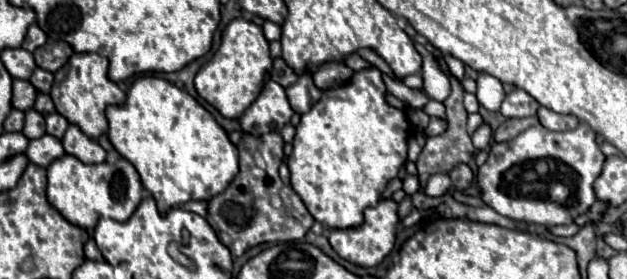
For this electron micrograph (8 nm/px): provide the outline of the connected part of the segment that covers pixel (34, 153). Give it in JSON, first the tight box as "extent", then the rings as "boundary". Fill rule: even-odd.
{"extent":[25,135,65,167],"boundary":[[[43,135],[39,139],[31,139],[29,147],[25,151],[25,155],[29,157],[31,163],[35,165],[43,165],[47,167],[51,161],[55,161],[55,157],[61,157],[65,153],[61,141],[53,135]]]}

